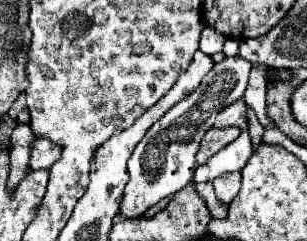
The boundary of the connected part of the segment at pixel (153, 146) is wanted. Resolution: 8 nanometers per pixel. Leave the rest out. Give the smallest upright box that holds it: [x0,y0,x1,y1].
[120,56,252,218]

